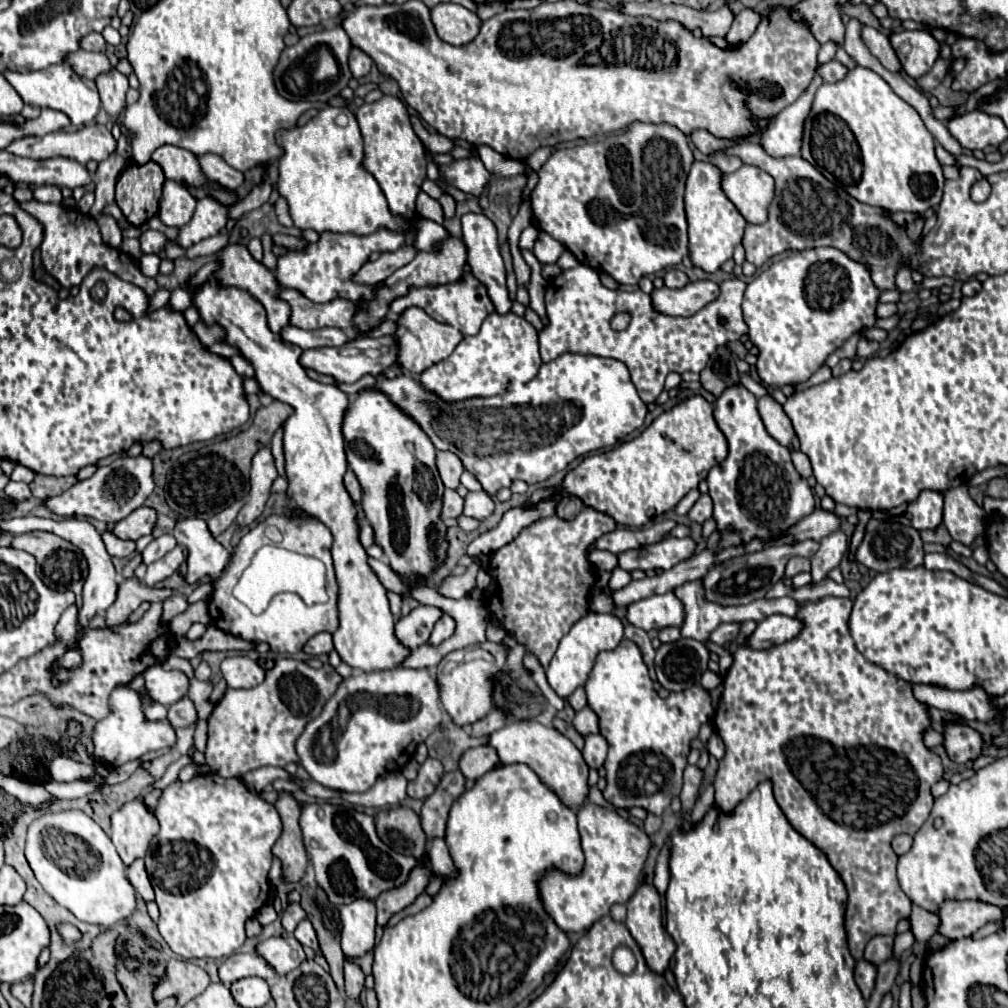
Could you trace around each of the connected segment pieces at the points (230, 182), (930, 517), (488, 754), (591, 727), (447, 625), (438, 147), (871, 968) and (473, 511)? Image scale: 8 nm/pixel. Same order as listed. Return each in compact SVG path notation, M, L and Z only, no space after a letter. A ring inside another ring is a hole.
M199 155L197 157L201 171L205 173L205 177L213 183L219 183L221 187L227 189L237 189L243 183L243 173L233 169L231 165L227 165L219 155Z
M923 491L907 505L907 511L899 515L897 521L919 531L939 527L943 521L943 495L939 491Z
M481 745L475 749L467 749L459 759L459 771L467 779L479 779L487 771L491 771L499 763L497 751L489 745Z
M585 707L581 711L575 713L575 719L573 719L573 727L585 737L585 735L591 735L591 733L599 733L599 719L597 715Z
M443 615L437 623L435 623L435 627L433 627L433 633L431 633L431 637L429 637L429 645L439 645L439 643L443 643L445 639L449 639L451 635L453 635L453 631L455 631L455 621L449 617L449 615Z
M410 116L412 126L416 135L421 139L423 145L433 153L449 153L451 141L439 133L429 133L422 125L418 116ZM417 124L417 126L415 126ZM417 131L417 132L416 132Z
M859 961L857 967L855 967L855 983L857 987L861 989L861 995L865 1001L869 1001L871 993L873 993L873 987L875 987L875 975L877 975L877 969L875 965L867 963L867 961Z
M485 491L479 493L467 493L465 505L463 505L463 515L475 517L475 519L485 519L493 513L493 501Z

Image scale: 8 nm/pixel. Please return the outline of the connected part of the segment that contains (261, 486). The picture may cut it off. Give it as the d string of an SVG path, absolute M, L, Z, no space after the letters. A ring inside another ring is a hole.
M265 445L255 453L255 457L251 461L251 491L249 491L247 503L243 505L243 509L237 515L239 525L251 525L261 517L263 507L271 495L271 485L277 477L279 477L279 473L275 467L271 447Z

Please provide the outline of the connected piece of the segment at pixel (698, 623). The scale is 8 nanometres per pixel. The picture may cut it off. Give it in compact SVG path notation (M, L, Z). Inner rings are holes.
M693 581L693 583L683 583L681 587L677 587L677 591L673 591L685 605L685 623L681 627L681 635L683 637L691 637L697 641L705 641L709 637L709 633L721 625L721 623L741 623L741 621L761 621L773 613L781 613L787 617L795 617L797 613L797 601L793 597L781 597L781 599L755 599L753 603L747 605L737 605L737 607L721 607L719 603L709 603L705 599L705 593L701 591L701 581Z

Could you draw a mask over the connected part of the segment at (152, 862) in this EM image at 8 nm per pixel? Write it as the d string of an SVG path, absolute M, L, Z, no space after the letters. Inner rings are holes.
M195 775L191 781L173 781L171 785L167 785L161 793L161 799L159 799L159 805L155 809L155 817L159 821L159 833L155 835L153 843L149 845L149 851L145 855L145 869L149 873L149 879L151 879L151 885L155 889L155 895L157 895L157 905L159 905L159 911L161 911L161 917L159 917L159 933L161 937L165 939L165 943L171 947L173 953L185 957L185 959L195 959L195 957L229 957L233 955L243 943L245 943L245 921L251 919L265 903L267 903L267 897L269 897L269 881L267 881L267 873L269 873L269 867L271 867L271 847L275 845L275 841L279 839L281 835L281 817L277 813L277 809L267 803L265 799L261 799L259 793L253 793L245 787L243 781L239 779L223 779L219 775ZM173 843L193 843L193 847L173 847Z

